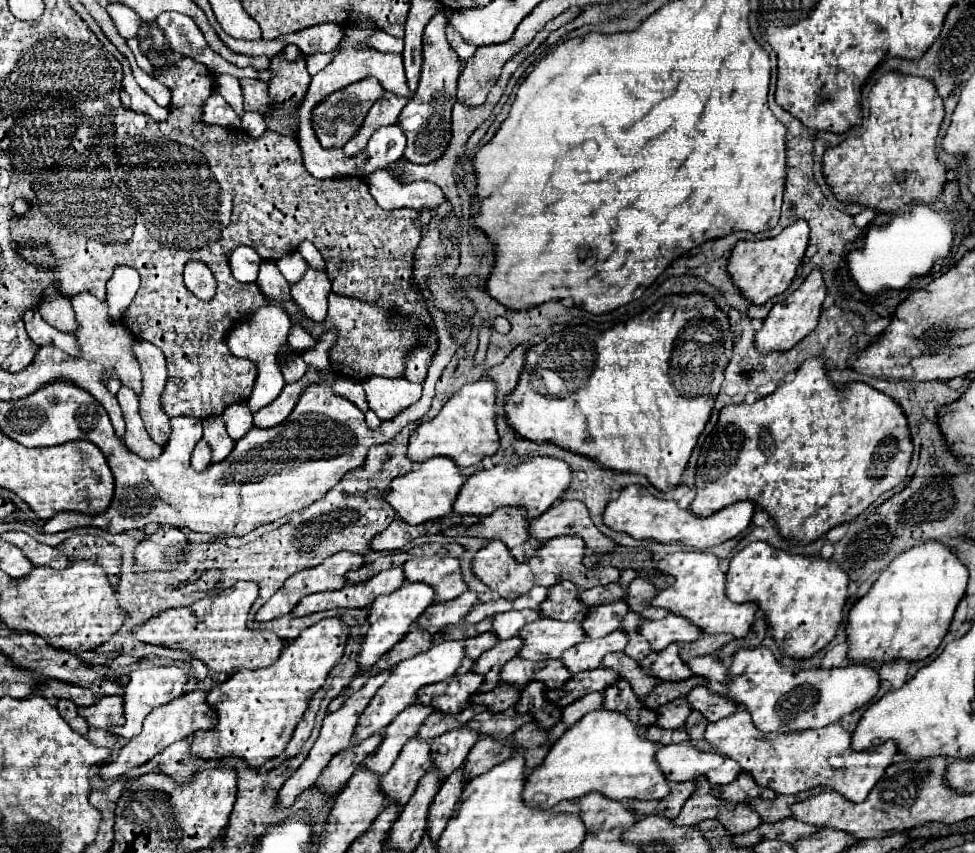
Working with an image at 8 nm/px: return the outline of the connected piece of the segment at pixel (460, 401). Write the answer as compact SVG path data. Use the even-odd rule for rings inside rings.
M482 378L472 384L464 384L440 410L440 414L420 424L410 436L408 458L414 462L432 456L450 456L464 468L478 464L484 456L492 456L500 448L500 436L496 430L496 390L498 384L490 378Z

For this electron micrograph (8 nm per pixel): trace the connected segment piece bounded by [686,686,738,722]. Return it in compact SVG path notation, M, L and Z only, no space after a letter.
M696 686L686 698L690 700L690 706L702 712L710 722L718 722L720 718L726 718L738 710L736 702L732 702L728 696L712 694L706 686Z

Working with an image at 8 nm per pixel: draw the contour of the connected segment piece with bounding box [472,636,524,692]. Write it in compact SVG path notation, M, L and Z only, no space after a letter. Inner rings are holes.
M510 638L510 640L502 640L498 642L494 648L490 648L490 652L484 652L476 664L474 664L474 672L484 674L484 684L480 688L480 692L490 692L500 684L500 670L502 666L512 660L514 656L518 656L518 652L522 650L522 638Z

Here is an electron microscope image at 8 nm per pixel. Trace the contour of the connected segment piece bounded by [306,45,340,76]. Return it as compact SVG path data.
M340 45L330 53L318 53L306 56L306 64L310 75L313 76L320 70L324 69L339 51Z

